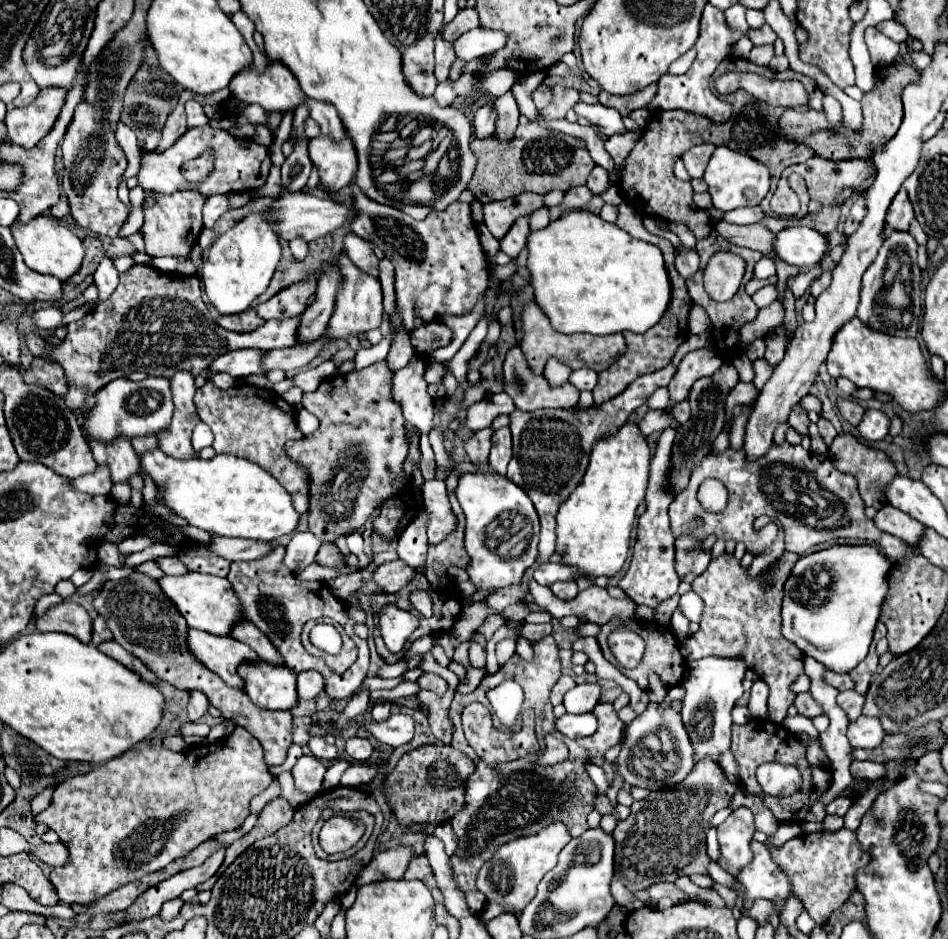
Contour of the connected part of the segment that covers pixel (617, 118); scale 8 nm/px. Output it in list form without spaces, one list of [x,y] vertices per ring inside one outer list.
[[[580,101],[580,103],[574,105],[574,111],[576,111],[576,115],[582,115],[592,125],[596,125],[602,137],[612,137],[616,133],[626,133],[626,127],[622,123],[622,115],[616,109],[604,107],[600,103],[588,105],[588,103]]]

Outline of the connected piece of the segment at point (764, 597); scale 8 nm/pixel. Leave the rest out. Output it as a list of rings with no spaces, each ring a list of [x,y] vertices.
[[[784,553],[774,565],[770,565],[758,577],[750,577],[748,569],[740,565],[734,555],[720,555],[710,561],[706,571],[692,581],[692,591],[704,601],[700,629],[688,637],[680,651],[684,651],[686,663],[714,655],[714,657],[742,657],[746,665],[770,687],[768,719],[782,723],[786,709],[794,703],[796,693],[790,691],[790,683],[804,673],[804,655],[794,643],[780,633],[780,609],[784,583],[790,577],[794,563],[800,557],[796,553]]]

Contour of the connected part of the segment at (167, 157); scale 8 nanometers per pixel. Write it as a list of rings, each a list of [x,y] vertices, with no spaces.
[[[210,125],[204,127],[194,127],[188,129],[166,153],[158,155],[154,151],[142,153],[142,167],[138,171],[138,183],[146,191],[158,191],[158,193],[176,193],[176,191],[186,191],[192,187],[188,181],[184,181],[182,175],[182,165],[190,159],[196,159],[204,155],[206,151],[214,151],[214,169],[212,173],[196,185],[196,189],[202,195],[216,195],[216,193],[238,193],[238,191],[254,191],[266,183],[268,171],[272,167],[270,153],[266,147],[258,145],[254,139],[234,139],[228,131],[224,129],[214,129]]]

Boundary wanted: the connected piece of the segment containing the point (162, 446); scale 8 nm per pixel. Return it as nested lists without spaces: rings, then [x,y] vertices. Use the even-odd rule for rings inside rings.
[[[178,371],[170,383],[174,395],[174,415],[172,423],[160,435],[156,435],[158,449],[174,459],[196,459],[198,451],[194,451],[190,443],[192,429],[200,421],[194,407],[194,377],[188,371]]]

